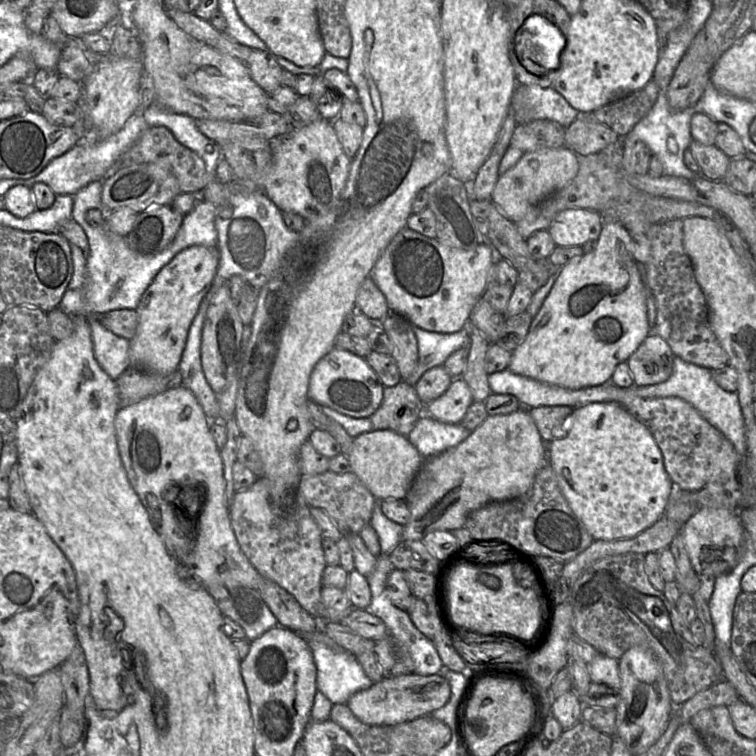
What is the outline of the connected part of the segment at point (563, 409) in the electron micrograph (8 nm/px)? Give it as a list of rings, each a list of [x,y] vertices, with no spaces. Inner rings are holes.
[[[542,406],[528,409],[545,443],[555,440],[555,433],[561,429],[565,420],[574,411],[574,408],[568,406]]]

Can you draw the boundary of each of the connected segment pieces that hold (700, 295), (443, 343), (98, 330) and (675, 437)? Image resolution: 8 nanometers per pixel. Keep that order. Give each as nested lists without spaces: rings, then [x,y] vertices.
[[[668,220],[653,224],[646,236],[650,241],[651,254],[645,264],[645,273],[656,301],[656,323],[651,334],[663,338],[674,356],[687,362],[710,370],[728,365],[728,355],[710,325],[704,293],[683,247],[683,221]]]
[[[412,326],[418,346],[418,362],[411,375],[414,386],[427,370],[443,365],[454,351],[468,344],[468,335],[464,328],[454,333],[438,333]]]
[[[86,317],[90,323],[94,355],[102,369],[114,380],[131,366],[129,340],[116,335],[93,317]]]
[[[635,397],[628,404],[621,404],[634,417],[646,425],[659,446],[664,467],[674,487],[682,491],[697,491],[709,489],[713,495],[723,492],[735,492],[736,481],[741,456],[733,444],[716,427],[711,425],[691,404],[679,397],[641,398]]]

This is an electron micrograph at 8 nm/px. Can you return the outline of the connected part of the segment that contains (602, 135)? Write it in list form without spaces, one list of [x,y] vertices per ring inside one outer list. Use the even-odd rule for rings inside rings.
[[[578,117],[565,128],[566,146],[572,149],[577,156],[598,153],[609,144],[620,141],[622,138],[610,127],[585,118]]]

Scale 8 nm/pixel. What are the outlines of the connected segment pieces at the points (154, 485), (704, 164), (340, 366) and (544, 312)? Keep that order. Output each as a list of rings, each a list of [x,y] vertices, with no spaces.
[[[183,385],[120,408],[115,430],[122,463],[167,551],[187,567],[183,570],[191,570],[192,577],[197,577],[208,592],[211,586],[248,586],[260,592],[262,576],[241,550],[231,525],[223,462],[210,433],[210,422],[196,396]]]
[[[694,140],[691,141],[689,149],[703,177],[712,181],[724,181],[730,163],[728,156],[715,145],[707,146]]]
[[[333,347],[314,366],[309,380],[308,396],[316,403],[342,414],[355,418],[369,418],[382,403],[383,389],[380,379],[365,358]]]
[[[618,221],[603,224],[592,253],[584,254],[561,268],[556,281],[532,322],[525,340],[512,352],[508,370],[543,383],[571,390],[611,381],[619,363],[629,357],[650,334],[644,285],[631,251],[630,234]]]

